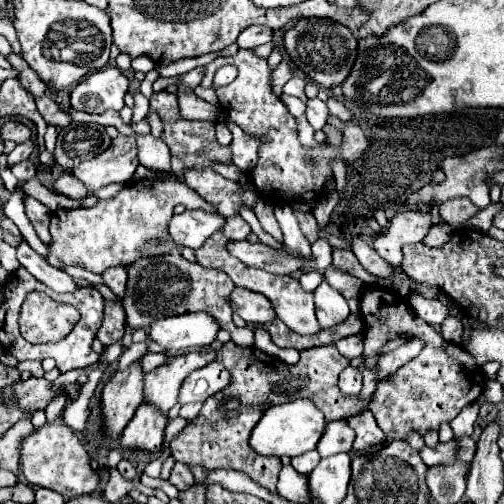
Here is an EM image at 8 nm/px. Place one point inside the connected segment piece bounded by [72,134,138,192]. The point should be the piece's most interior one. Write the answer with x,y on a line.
117,164

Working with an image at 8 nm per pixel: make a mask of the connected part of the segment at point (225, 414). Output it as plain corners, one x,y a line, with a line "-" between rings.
226,342
222,344
220,350
216,350
216,360
220,364
226,366
226,370
230,372
232,380
228,384
228,388
222,388
218,394
210,396
204,404
202,404
202,410
200,414
196,416
196,420
192,424
188,424
170,444
170,450
172,450
172,456
176,462
184,462
184,464
202,464
210,470
214,468
230,468
230,470
240,470
244,474
248,474
254,482
258,482
260,486
268,488
272,494
276,492
276,480
278,480
278,474
280,474
280,468
282,468
282,462
276,458
276,456
258,456
250,444
248,444
248,436
252,432
252,428
258,424
258,420
262,418
262,414
270,408
270,406
276,406
276,404
284,404
284,402
294,402
298,398
308,398
316,404
318,410
324,412
326,416
326,422
332,422
332,420
340,420
344,416
352,416
352,414
358,414
362,412
370,398
366,400
360,400
358,396
342,396
336,382
338,382
338,374
348,366
348,358
340,356
340,352
336,350
334,344
330,346
318,346
318,348
310,348
310,350
304,350
300,354
300,362
298,364
284,364
282,360
274,358
274,356
268,356
266,352
258,350
258,348
240,348
236,346
234,342

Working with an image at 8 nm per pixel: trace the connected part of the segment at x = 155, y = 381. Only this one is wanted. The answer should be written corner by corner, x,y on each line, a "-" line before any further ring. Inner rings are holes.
214,350
206,352
190,352
184,356
176,356
170,364
164,364
150,374
144,376
144,402
154,404
162,414
176,404
176,396
182,380
196,368
202,368
214,360

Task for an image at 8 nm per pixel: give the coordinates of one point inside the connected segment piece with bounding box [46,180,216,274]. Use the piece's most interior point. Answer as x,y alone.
134,225

